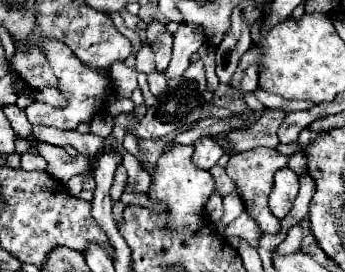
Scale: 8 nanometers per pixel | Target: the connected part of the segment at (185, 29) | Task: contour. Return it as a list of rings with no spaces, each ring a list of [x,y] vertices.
[[[181,23],[179,31],[173,35],[173,57],[169,67],[163,71],[167,81],[173,81],[175,77],[181,77],[183,71],[189,65],[189,57],[205,43],[203,29],[199,25]]]

